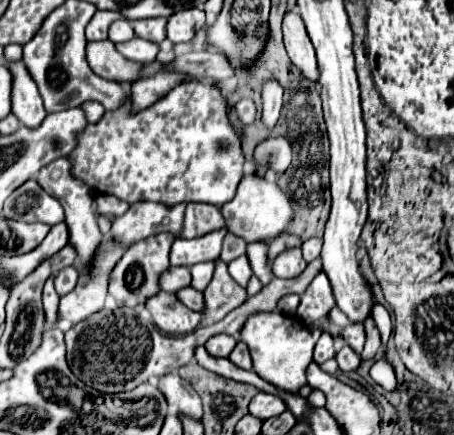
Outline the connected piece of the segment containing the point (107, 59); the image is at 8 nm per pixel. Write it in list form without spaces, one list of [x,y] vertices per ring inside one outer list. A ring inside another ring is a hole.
[[[111,41],[87,43],[89,67],[103,79],[115,83],[135,83],[141,77],[141,63],[125,59]]]

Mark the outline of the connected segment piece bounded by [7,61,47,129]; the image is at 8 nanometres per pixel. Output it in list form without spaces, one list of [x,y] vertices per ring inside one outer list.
[[[23,61],[7,63],[7,67],[13,73],[13,115],[29,129],[39,127],[47,117],[47,111],[43,109],[37,85],[29,77]]]

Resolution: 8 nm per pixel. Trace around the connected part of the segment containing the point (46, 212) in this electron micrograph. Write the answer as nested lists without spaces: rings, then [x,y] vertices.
[[[37,181],[23,183],[17,191],[9,195],[3,207],[3,217],[15,221],[39,221],[47,225],[61,223],[65,219],[61,203],[45,193]]]

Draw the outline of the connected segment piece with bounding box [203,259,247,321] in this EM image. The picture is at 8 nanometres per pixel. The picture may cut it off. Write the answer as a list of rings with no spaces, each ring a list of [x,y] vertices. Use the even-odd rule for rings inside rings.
[[[217,259],[215,275],[203,293],[205,293],[205,313],[203,315],[215,321],[223,319],[227,313],[243,305],[247,299],[247,291],[231,279],[231,275],[227,273],[227,263],[223,263],[221,259]]]

